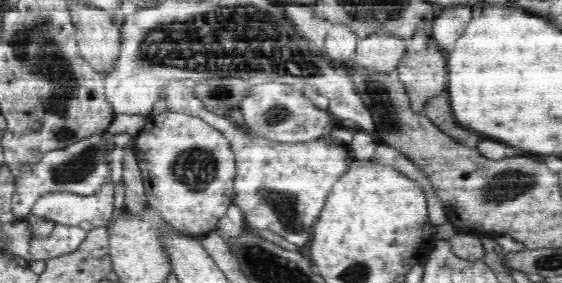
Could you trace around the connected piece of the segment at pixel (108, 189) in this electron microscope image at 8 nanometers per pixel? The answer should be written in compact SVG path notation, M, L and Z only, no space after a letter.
M111 176L105 178L99 189L91 195L75 195L75 193L51 193L43 195L30 210L30 216L35 216L42 220L54 221L57 225L76 226L88 233L98 228L107 228L109 219L115 209L115 183Z

